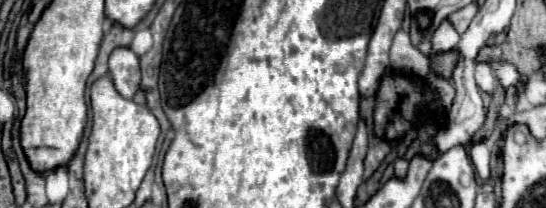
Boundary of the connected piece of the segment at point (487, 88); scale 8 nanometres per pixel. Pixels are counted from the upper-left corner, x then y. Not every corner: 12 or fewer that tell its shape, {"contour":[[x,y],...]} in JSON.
{"contour":[[477,63],[474,75],[484,93],[492,95],[496,81],[490,63]]}

